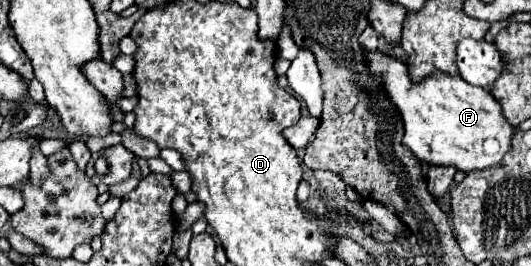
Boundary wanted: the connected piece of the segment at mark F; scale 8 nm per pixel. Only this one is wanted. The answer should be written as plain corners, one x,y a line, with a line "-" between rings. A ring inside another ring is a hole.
364,49
364,61
368,69
380,77
380,87
386,97
398,109
404,123
402,143
420,159
432,165
450,165
458,171
470,173
486,169
502,161
502,155
510,151
510,139
514,127
506,123
500,113
500,103
482,87
470,87
460,75
446,75
434,71
420,83
412,83
408,65
396,57
380,51

